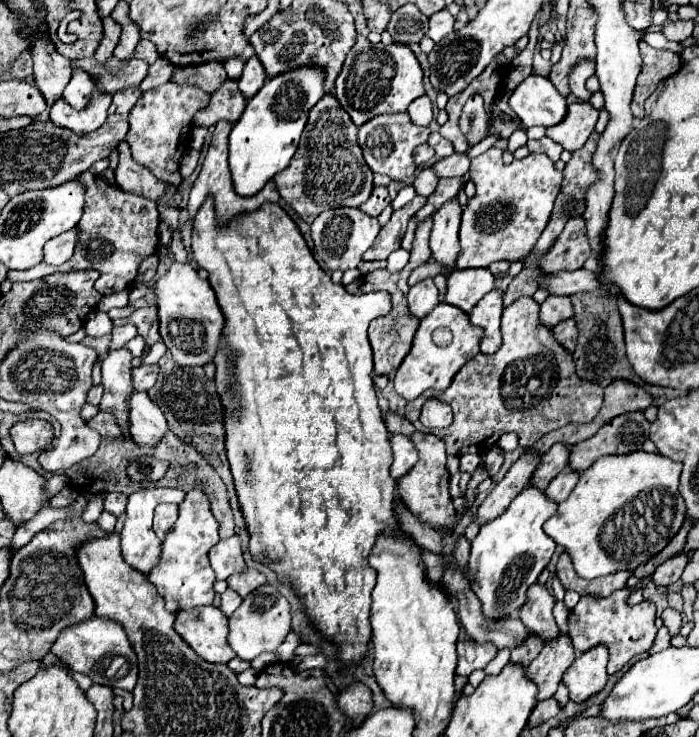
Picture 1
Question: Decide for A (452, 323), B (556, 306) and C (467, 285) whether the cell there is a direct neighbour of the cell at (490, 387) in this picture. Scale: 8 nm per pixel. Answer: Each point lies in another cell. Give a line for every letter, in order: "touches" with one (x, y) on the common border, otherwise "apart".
A: touches (448, 386)
B: touches (539, 319)
C: apart

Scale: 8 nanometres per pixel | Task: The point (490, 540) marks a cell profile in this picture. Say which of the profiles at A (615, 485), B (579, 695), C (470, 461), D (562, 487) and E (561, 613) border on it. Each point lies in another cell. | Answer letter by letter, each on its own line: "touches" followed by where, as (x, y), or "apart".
A: touches (545, 531)
B: apart
C: apart
D: touches (550, 499)
E: apart

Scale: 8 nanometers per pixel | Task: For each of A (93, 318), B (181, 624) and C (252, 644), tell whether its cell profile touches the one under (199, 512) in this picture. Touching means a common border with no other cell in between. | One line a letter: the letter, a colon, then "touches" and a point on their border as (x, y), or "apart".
A: apart
B: touches (193, 608)
C: apart

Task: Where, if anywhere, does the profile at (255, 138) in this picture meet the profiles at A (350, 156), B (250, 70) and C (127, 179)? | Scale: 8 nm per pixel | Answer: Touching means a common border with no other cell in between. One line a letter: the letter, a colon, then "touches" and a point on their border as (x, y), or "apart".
A: touches (299, 139)
B: touches (257, 91)
C: apart

